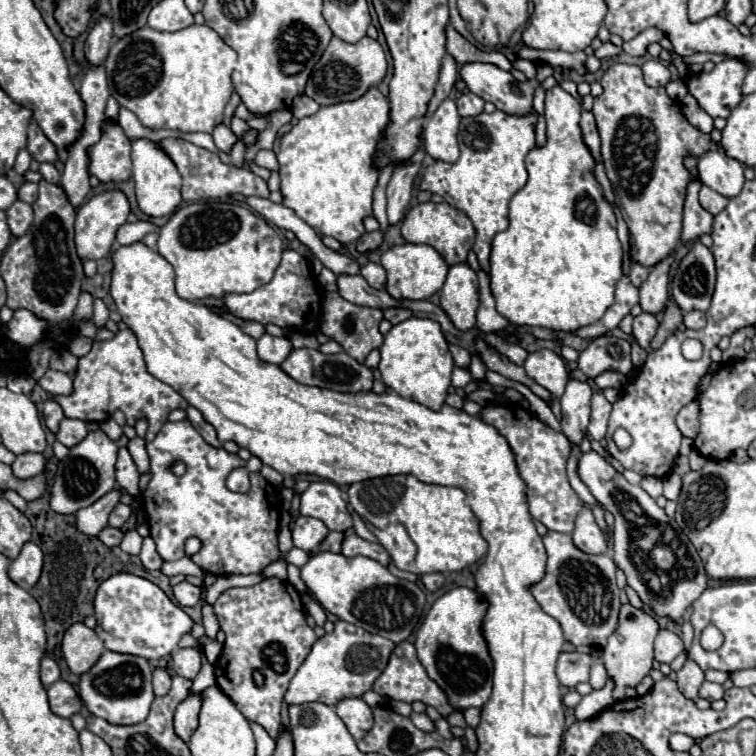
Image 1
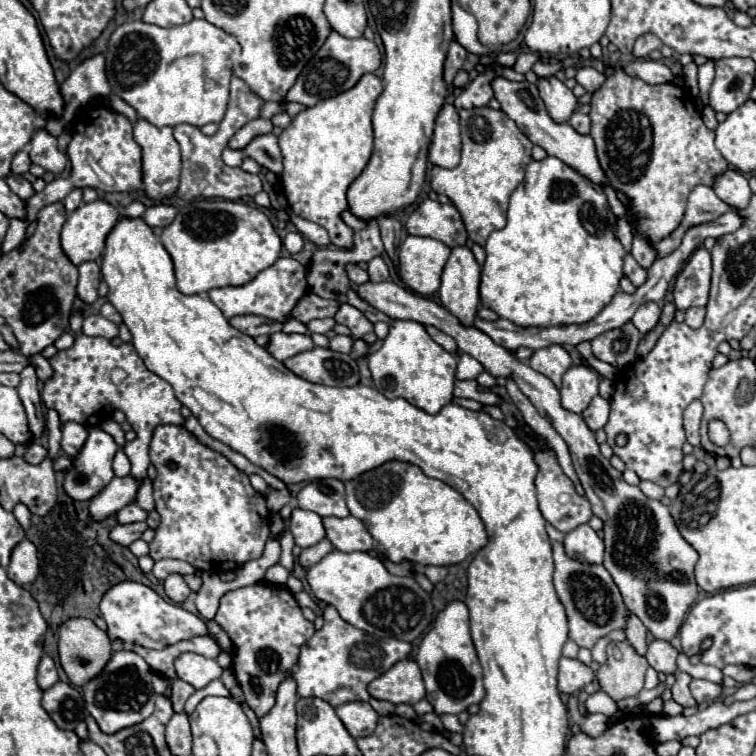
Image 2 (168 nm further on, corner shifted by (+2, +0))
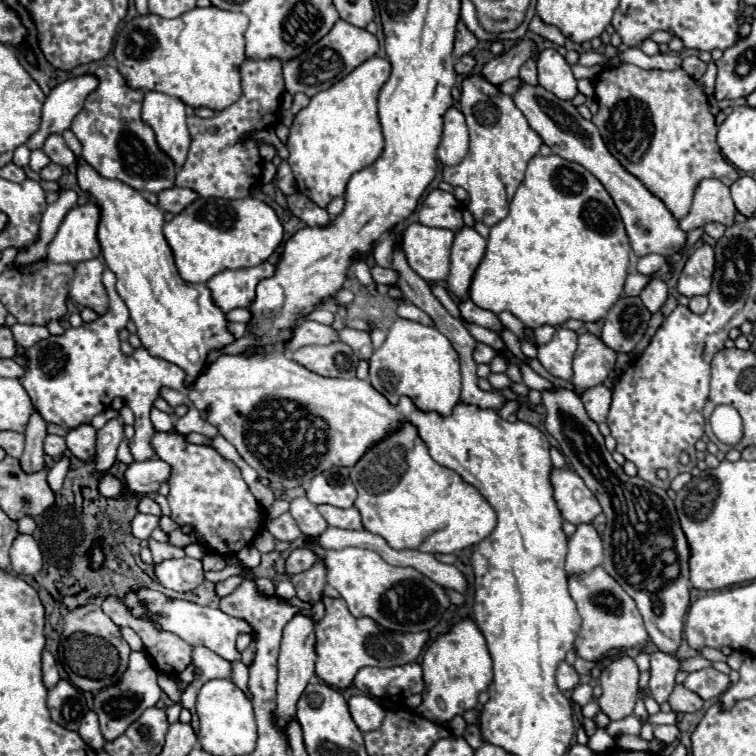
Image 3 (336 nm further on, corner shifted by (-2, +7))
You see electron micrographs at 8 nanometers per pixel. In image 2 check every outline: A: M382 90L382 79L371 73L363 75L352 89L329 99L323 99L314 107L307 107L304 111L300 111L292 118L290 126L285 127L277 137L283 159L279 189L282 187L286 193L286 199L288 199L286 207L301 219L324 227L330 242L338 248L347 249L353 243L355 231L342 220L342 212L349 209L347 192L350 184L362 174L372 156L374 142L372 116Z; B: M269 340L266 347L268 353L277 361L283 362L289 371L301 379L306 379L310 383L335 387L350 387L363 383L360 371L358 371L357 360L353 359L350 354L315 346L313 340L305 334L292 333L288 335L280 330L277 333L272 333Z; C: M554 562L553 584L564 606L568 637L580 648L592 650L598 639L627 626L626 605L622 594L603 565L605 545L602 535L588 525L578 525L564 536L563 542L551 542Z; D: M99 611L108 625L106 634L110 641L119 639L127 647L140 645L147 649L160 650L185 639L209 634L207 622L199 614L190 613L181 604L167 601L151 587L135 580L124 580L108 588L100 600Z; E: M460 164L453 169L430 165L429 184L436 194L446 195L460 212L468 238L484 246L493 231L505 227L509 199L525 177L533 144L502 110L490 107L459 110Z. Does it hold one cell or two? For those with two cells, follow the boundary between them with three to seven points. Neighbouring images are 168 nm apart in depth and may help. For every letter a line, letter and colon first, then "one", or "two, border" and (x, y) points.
A: one
B: two, border (314, 346), (293, 354), (282, 361)
C: two, border (563, 542), (565, 551), (573, 558), (602, 564)
D: one
E: one

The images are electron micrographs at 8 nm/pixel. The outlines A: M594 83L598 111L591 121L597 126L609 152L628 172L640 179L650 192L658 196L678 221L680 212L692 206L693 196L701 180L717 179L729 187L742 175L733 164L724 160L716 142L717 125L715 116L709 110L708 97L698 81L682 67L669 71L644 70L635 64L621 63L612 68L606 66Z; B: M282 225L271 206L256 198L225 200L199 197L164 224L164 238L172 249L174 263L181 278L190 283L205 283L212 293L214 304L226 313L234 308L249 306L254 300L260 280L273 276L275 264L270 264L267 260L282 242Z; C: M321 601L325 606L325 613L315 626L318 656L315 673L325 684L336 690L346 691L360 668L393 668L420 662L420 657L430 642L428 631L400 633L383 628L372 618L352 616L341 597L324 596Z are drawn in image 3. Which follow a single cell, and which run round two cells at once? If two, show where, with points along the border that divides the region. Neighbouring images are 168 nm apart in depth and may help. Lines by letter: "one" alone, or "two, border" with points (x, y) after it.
A: one
B: two, border (266, 261), (249, 267), (224, 269), (213, 275), (205, 283)
C: one

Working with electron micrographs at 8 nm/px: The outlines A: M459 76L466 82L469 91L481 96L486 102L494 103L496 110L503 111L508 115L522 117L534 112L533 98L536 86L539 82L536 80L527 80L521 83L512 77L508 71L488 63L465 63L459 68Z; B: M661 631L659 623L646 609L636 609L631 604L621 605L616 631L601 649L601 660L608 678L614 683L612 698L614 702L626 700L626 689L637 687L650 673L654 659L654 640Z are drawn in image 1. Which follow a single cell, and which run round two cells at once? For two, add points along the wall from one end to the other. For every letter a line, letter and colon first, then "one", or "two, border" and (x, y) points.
A: one
B: one

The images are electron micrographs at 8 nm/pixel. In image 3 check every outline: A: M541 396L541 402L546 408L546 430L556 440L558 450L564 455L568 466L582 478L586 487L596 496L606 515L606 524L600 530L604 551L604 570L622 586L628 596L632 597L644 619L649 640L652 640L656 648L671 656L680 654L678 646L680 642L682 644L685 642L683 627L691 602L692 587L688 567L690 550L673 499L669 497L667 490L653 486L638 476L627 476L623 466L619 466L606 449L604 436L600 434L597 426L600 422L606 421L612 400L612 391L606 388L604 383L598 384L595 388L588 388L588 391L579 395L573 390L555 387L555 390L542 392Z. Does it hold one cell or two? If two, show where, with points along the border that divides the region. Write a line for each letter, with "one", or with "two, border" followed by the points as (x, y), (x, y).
A: two, border (579, 395), (578, 397), (583, 408), (596, 425)

